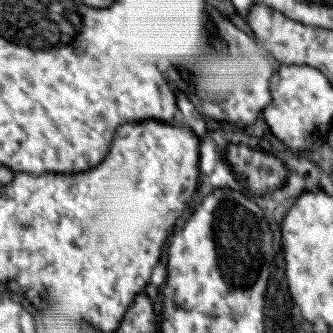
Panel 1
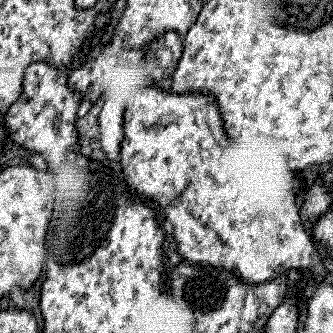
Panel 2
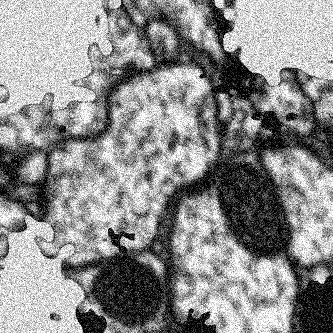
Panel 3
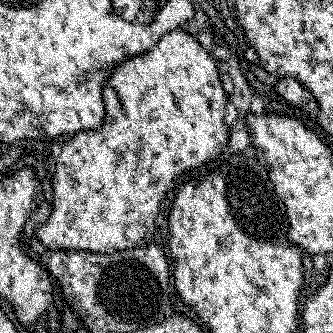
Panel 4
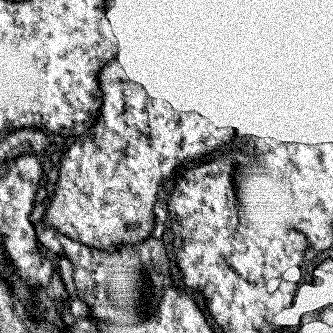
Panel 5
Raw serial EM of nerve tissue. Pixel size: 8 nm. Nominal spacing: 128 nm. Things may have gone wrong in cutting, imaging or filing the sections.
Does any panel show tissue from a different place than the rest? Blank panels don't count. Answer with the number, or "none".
none

